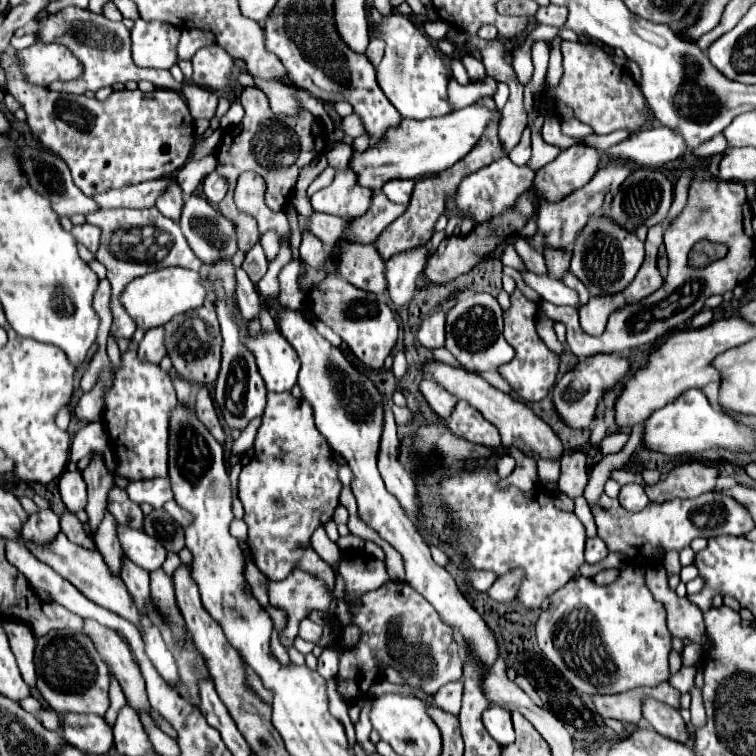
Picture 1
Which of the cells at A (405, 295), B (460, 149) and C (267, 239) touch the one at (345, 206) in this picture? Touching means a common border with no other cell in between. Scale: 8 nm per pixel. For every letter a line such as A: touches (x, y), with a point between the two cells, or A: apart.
A: apart
B: touches (357, 181)
C: apart

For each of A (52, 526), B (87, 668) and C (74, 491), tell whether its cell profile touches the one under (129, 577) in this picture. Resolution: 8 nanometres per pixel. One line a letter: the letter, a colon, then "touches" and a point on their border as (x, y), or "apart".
A: apart
B: apart
C: apart

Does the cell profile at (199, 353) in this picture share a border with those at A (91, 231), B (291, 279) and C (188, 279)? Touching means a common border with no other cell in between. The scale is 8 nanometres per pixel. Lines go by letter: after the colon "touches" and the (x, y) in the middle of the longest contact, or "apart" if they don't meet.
A: apart
B: apart
C: touches (185, 311)

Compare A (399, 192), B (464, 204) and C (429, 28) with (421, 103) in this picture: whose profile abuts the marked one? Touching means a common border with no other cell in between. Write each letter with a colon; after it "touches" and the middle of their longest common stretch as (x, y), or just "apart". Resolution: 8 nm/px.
A: apart
B: apart
C: touches (425, 33)

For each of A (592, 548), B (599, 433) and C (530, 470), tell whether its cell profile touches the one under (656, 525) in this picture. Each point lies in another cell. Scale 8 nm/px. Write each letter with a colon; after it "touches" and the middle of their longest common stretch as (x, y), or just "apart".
A: touches (604, 543)
B: apart
C: apart

